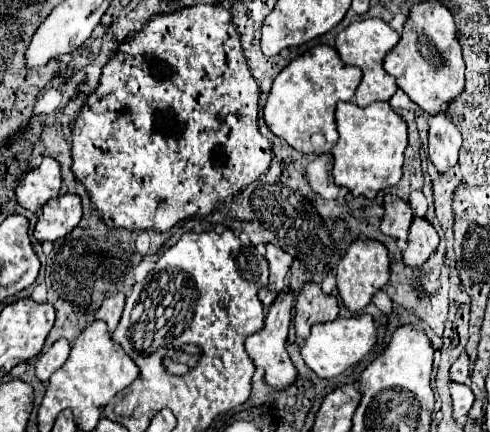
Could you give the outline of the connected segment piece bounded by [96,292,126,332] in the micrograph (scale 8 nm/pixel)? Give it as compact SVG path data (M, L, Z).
M118 292L118 294L114 294L102 302L100 310L96 312L96 318L104 320L108 324L108 330L114 332L114 328L120 322L120 316L124 312L124 304L126 304L126 296L122 292Z

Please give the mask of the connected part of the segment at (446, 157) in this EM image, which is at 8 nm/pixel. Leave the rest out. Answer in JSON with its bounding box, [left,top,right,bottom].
[428,112,462,174]

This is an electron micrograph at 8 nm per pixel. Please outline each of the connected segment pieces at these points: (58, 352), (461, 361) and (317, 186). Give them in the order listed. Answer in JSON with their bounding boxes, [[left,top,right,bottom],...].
[[36,340,70,384],[450,352,470,382],[306,154,340,200]]

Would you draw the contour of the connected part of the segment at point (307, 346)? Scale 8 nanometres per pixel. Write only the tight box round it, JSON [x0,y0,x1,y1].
[300,312,378,378]

